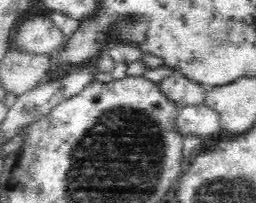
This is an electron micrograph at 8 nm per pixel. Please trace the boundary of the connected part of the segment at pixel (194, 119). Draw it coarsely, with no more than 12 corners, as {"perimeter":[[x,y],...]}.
{"perimeter":[[204,103],[183,107],[175,116],[180,137],[218,132],[218,115]]}

